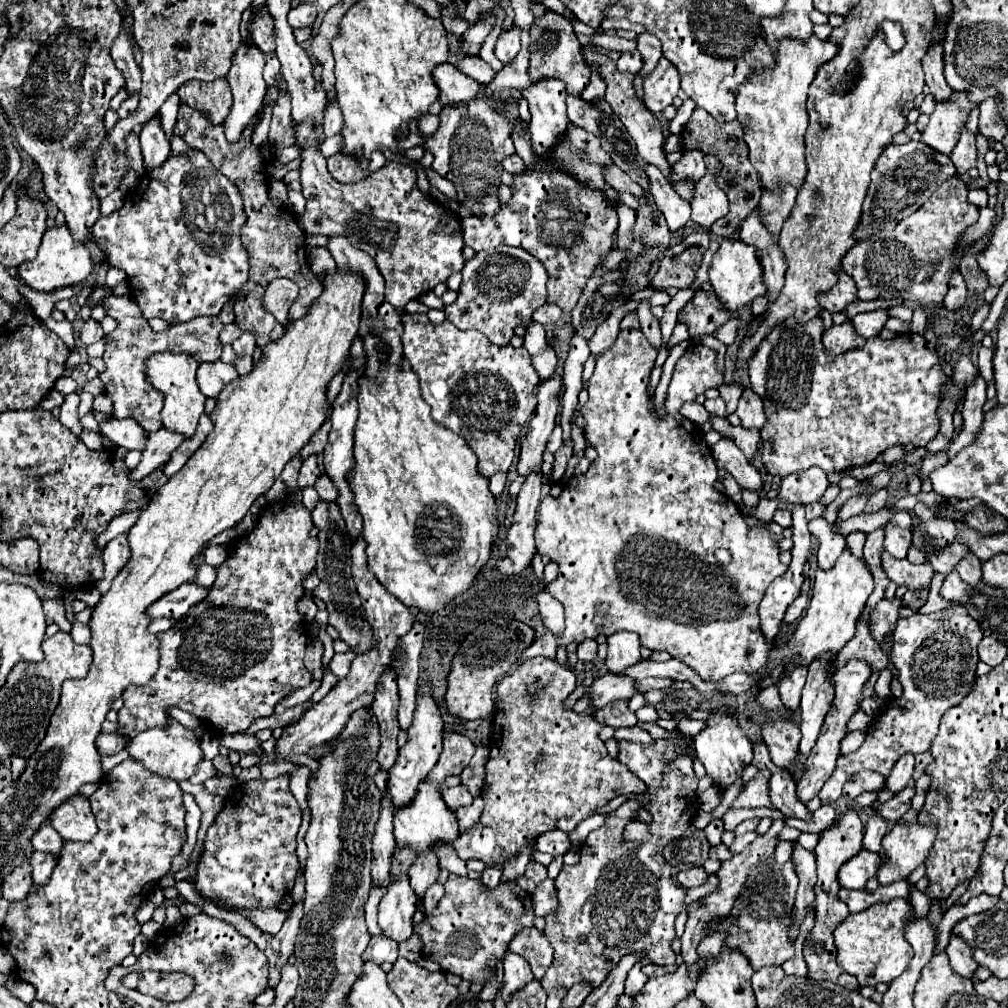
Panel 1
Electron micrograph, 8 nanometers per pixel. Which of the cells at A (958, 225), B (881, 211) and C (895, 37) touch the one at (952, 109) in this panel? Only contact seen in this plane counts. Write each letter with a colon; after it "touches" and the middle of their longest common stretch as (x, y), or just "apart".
A: apart
B: touches (933, 148)
C: apart

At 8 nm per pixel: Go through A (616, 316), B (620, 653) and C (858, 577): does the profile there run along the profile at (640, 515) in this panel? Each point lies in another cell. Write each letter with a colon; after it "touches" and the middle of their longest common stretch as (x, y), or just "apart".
A: touches (610, 346)
B: touches (630, 631)
C: touches (768, 657)

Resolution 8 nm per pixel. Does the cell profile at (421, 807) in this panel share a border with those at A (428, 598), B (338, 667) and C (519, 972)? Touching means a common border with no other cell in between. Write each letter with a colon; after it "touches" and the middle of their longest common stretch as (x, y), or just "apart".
A: apart
B: apart
C: apart

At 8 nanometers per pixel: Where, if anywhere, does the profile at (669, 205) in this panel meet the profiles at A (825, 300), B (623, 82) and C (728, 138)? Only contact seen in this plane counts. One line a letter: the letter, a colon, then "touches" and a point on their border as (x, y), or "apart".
A: apart
B: touches (659, 170)
C: apart

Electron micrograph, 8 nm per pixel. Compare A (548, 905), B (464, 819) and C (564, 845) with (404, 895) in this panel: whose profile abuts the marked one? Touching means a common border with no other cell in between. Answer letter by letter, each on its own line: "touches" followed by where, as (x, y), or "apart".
A: apart
B: apart
C: apart

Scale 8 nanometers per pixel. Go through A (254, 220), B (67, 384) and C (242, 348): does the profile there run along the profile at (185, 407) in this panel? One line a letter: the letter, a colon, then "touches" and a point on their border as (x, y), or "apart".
A: apart
B: apart
C: apart

